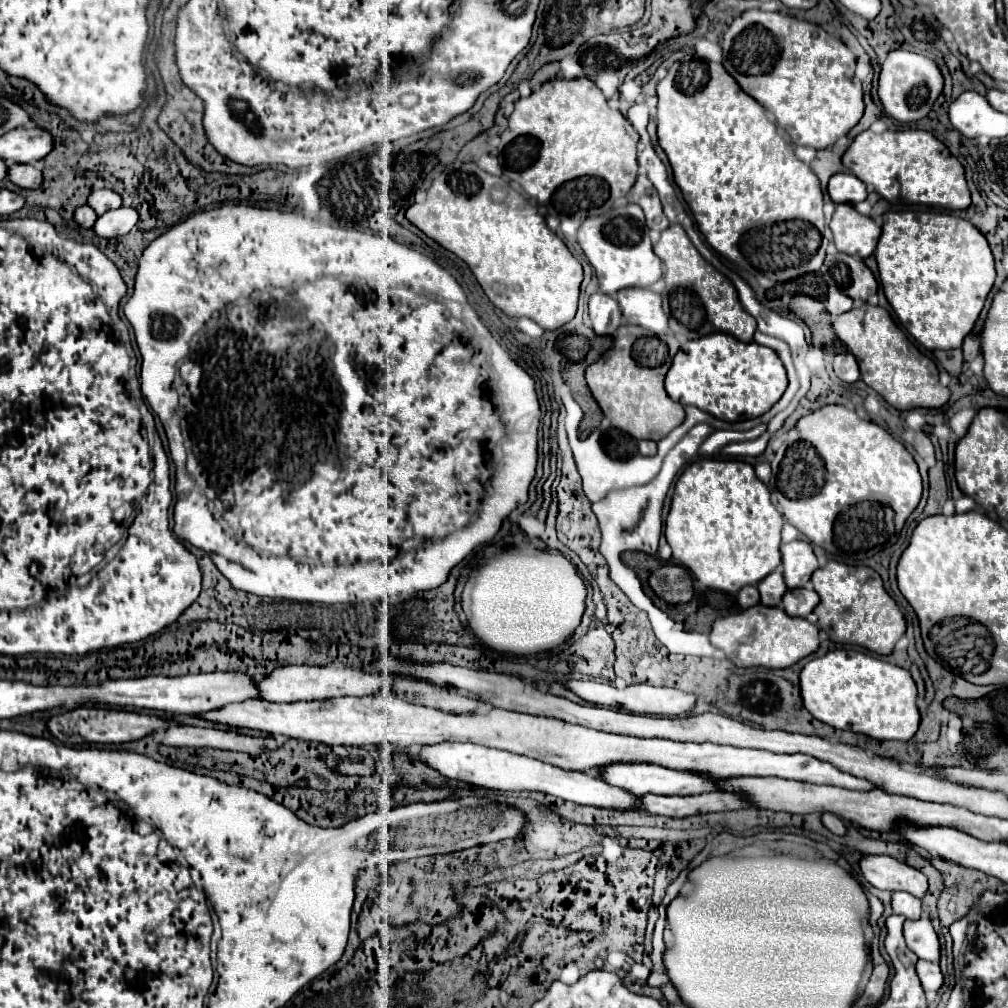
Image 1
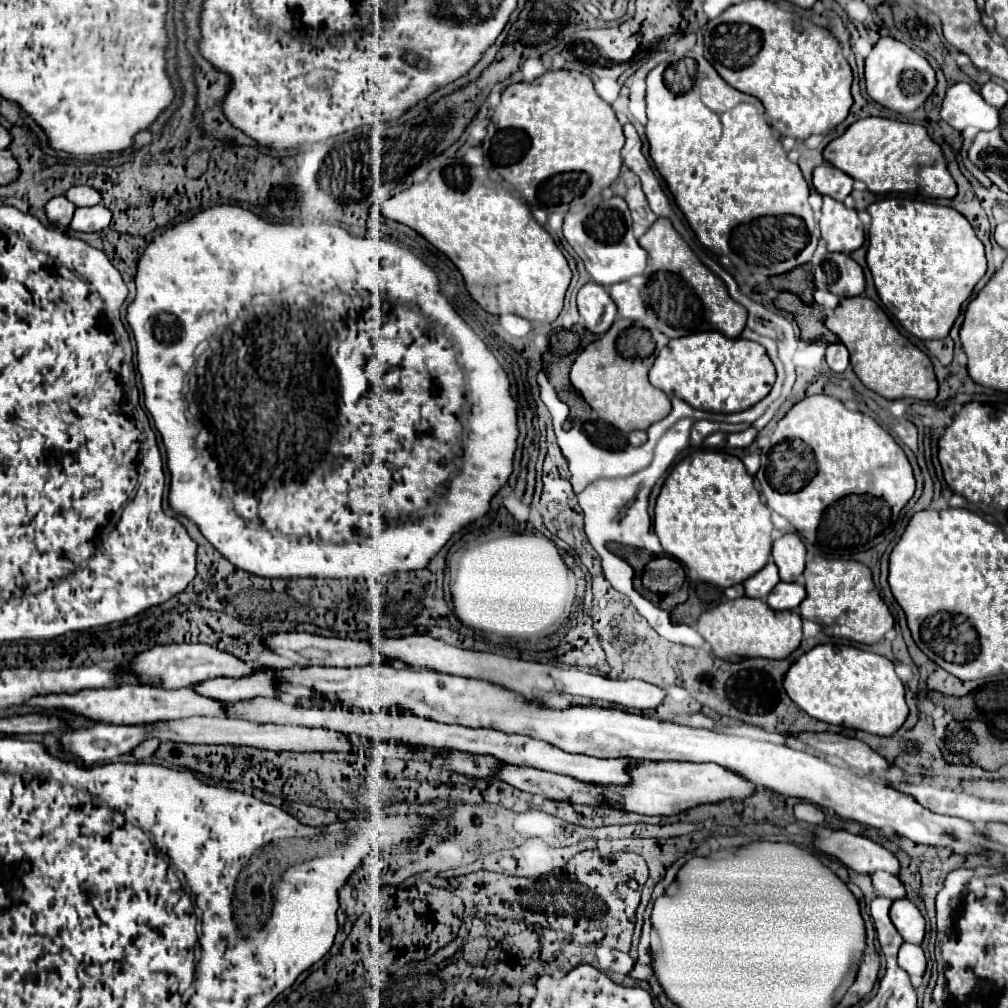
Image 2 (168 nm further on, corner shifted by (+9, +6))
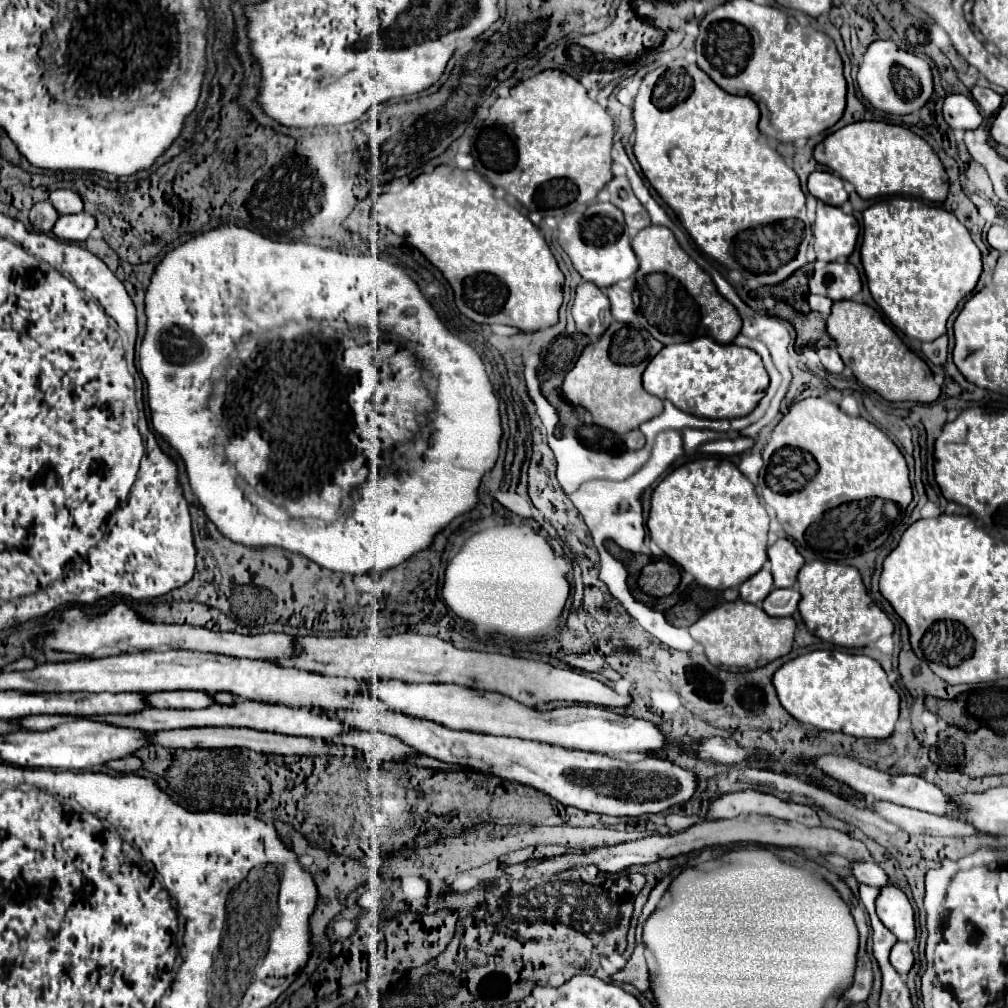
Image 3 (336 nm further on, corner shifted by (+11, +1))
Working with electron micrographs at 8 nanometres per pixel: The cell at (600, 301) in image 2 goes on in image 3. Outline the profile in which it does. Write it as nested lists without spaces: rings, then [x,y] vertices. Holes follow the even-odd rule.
[[[580,283],[576,287],[572,317],[576,321],[576,329],[592,339],[600,339],[614,321],[608,297],[594,283]]]

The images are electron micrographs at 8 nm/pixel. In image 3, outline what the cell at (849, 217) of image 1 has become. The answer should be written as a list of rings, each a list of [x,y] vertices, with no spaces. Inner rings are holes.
[[[818,201],[814,227],[814,251],[820,261],[836,261],[854,251],[860,233],[854,215],[846,215],[840,207]]]

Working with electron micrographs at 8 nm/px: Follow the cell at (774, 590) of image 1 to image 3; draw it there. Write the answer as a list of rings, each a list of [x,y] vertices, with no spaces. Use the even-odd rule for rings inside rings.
[[[770,567],[760,569],[754,577],[750,577],[742,587],[740,587],[740,597],[748,603],[758,605],[760,601],[764,601],[764,597],[772,591],[774,583],[772,583],[772,573]]]

